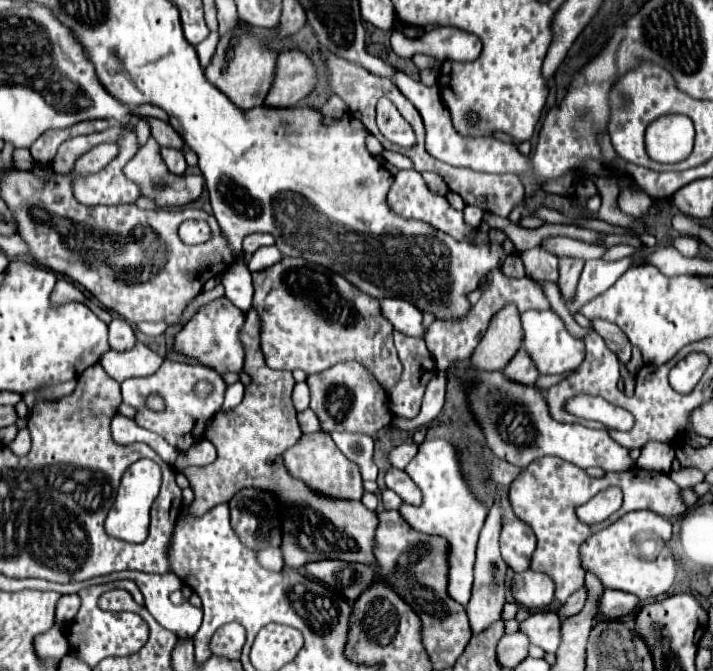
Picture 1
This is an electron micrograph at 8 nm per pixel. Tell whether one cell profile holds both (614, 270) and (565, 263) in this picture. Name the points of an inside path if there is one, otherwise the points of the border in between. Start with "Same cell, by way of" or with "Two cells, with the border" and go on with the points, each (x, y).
Two cells, with the border (567, 304), (569, 304), (569, 302), (571, 302), (571, 300), (573, 300), (573, 298), (575, 297), (576, 287), (580, 275), (582, 274), (585, 262)

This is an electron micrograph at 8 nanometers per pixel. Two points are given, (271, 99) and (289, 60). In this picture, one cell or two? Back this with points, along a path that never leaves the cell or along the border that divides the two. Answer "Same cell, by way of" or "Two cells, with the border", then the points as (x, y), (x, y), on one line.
Same cell, by way of (285, 81)

